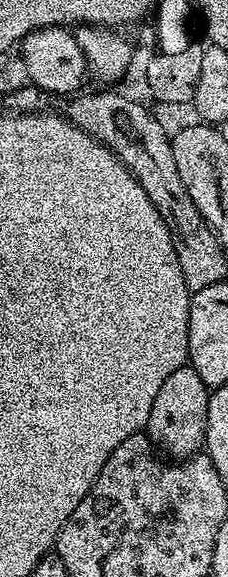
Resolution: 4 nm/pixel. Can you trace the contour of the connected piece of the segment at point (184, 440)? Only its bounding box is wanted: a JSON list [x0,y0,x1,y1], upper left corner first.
[145,363,210,462]

